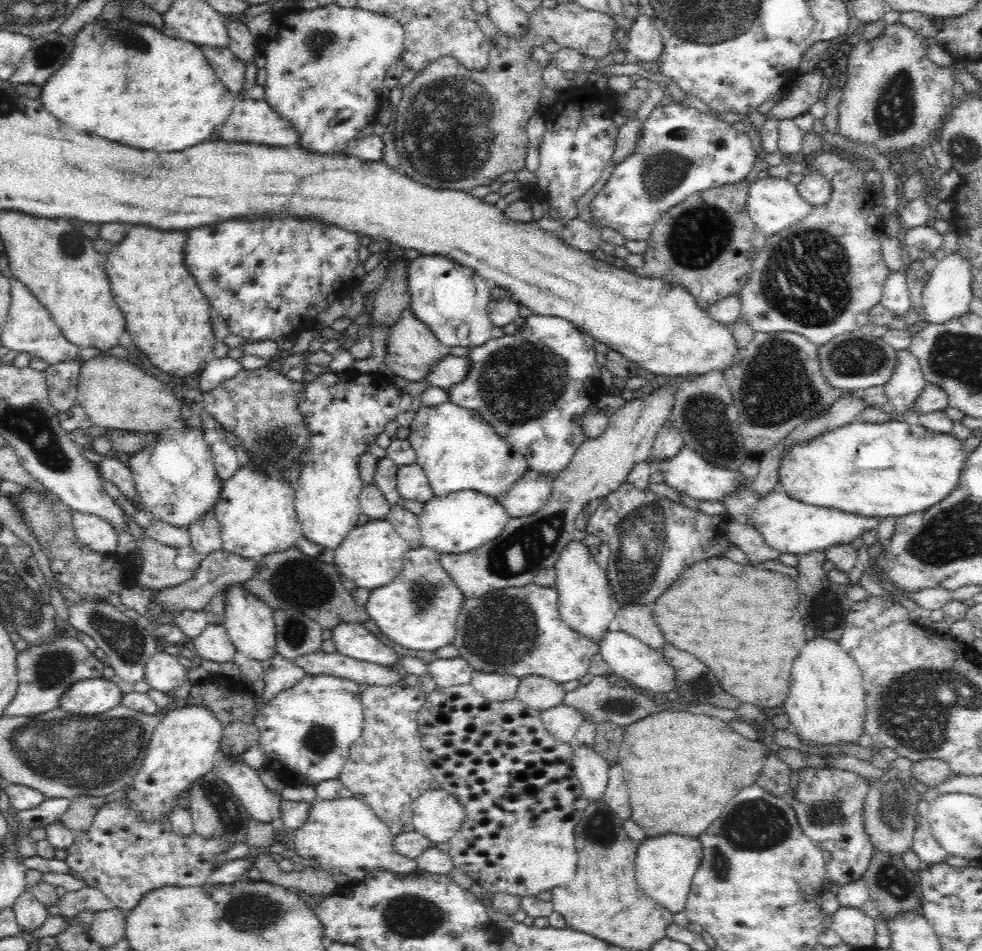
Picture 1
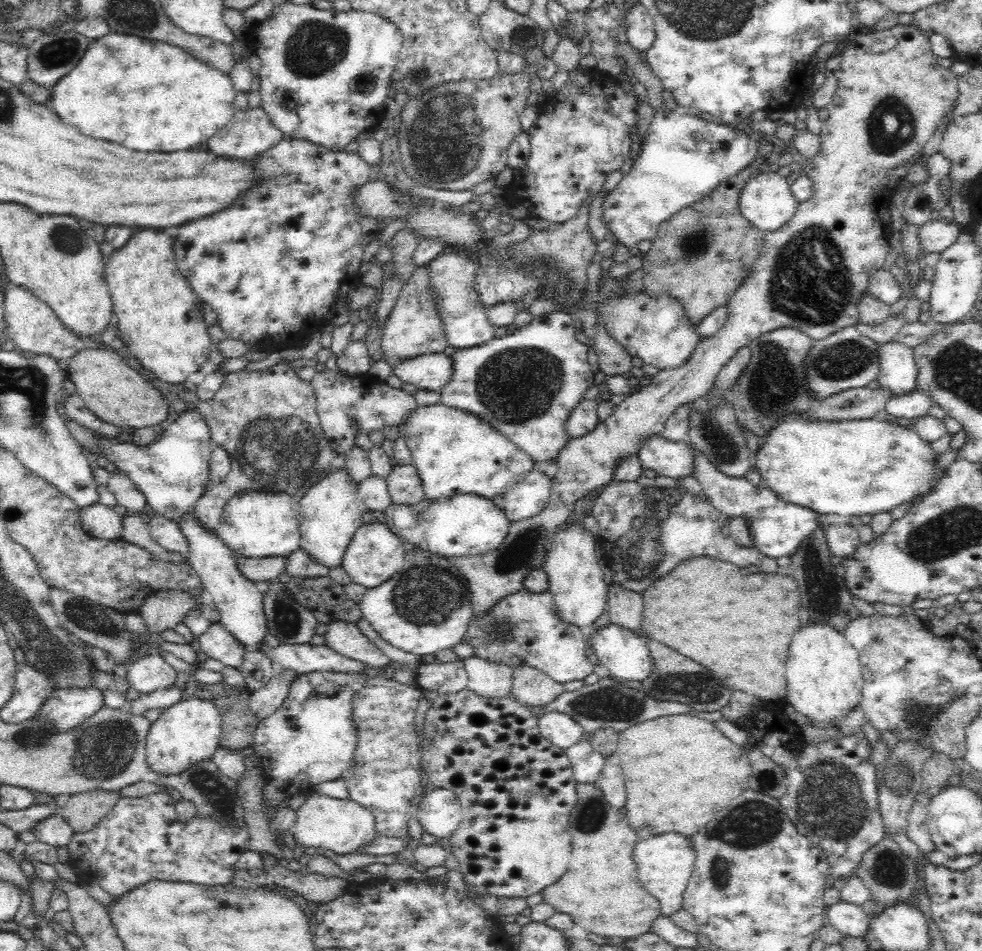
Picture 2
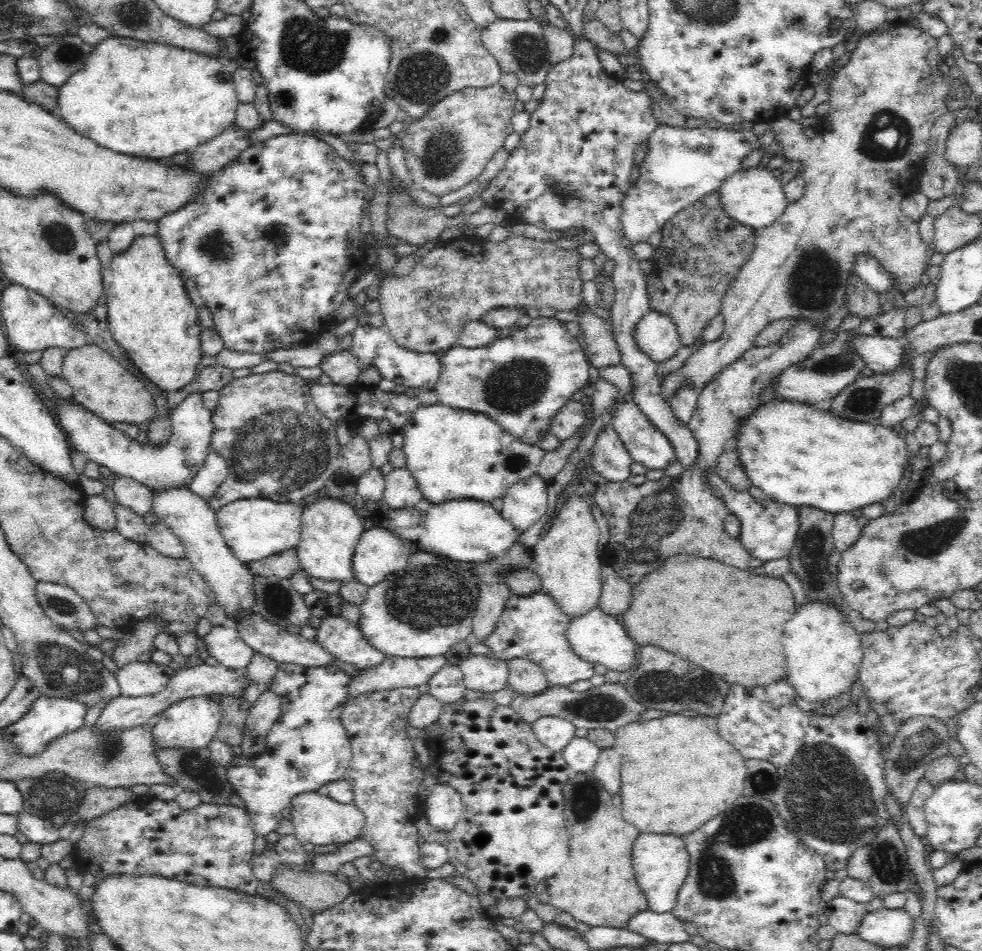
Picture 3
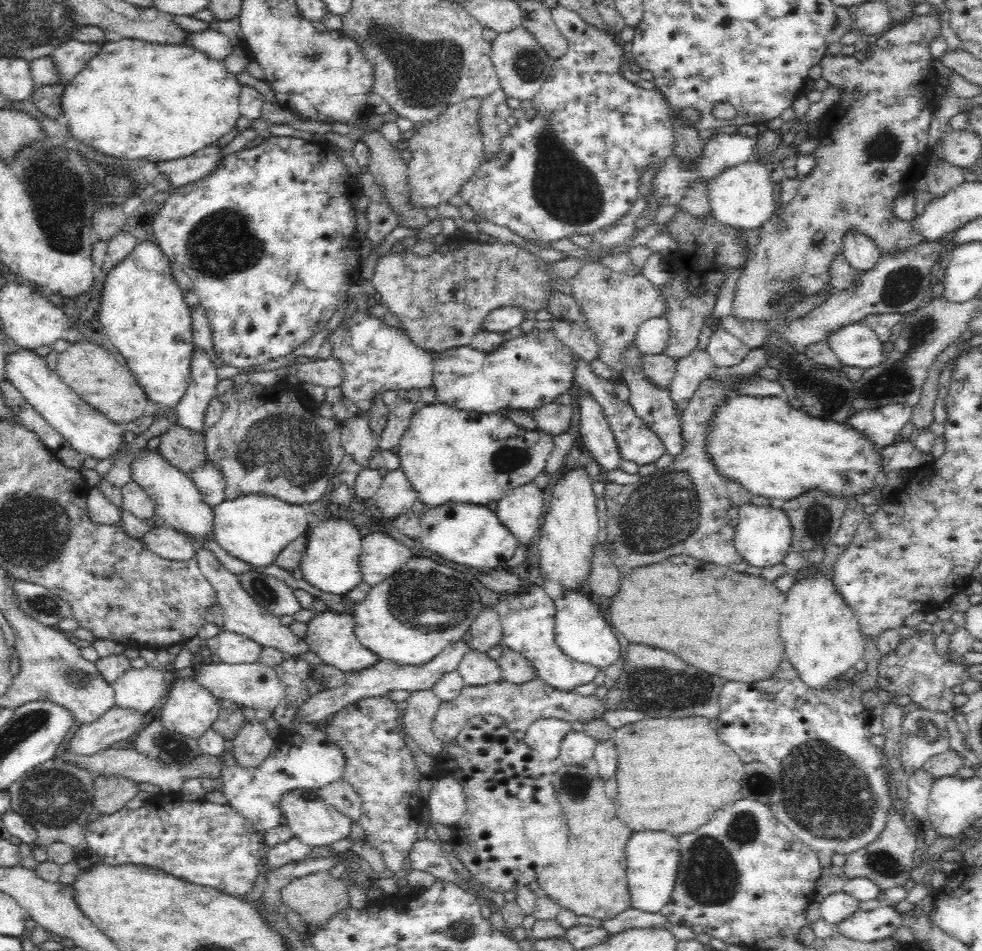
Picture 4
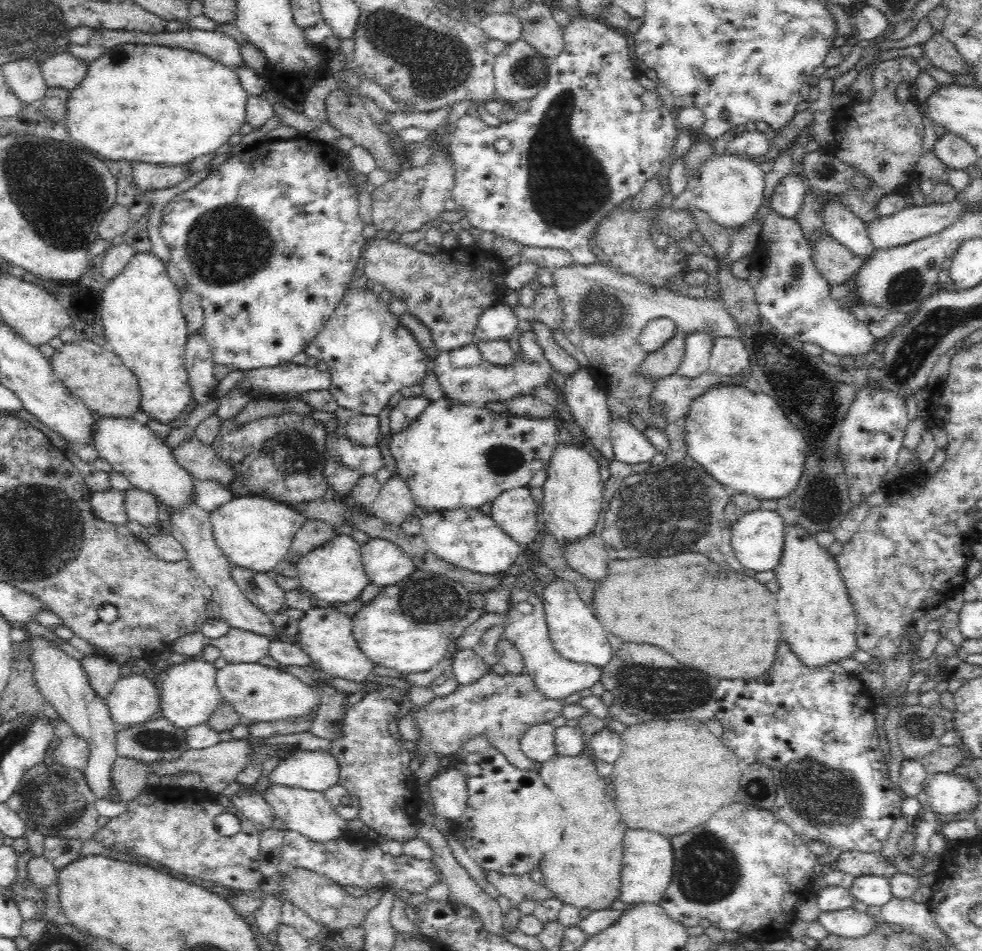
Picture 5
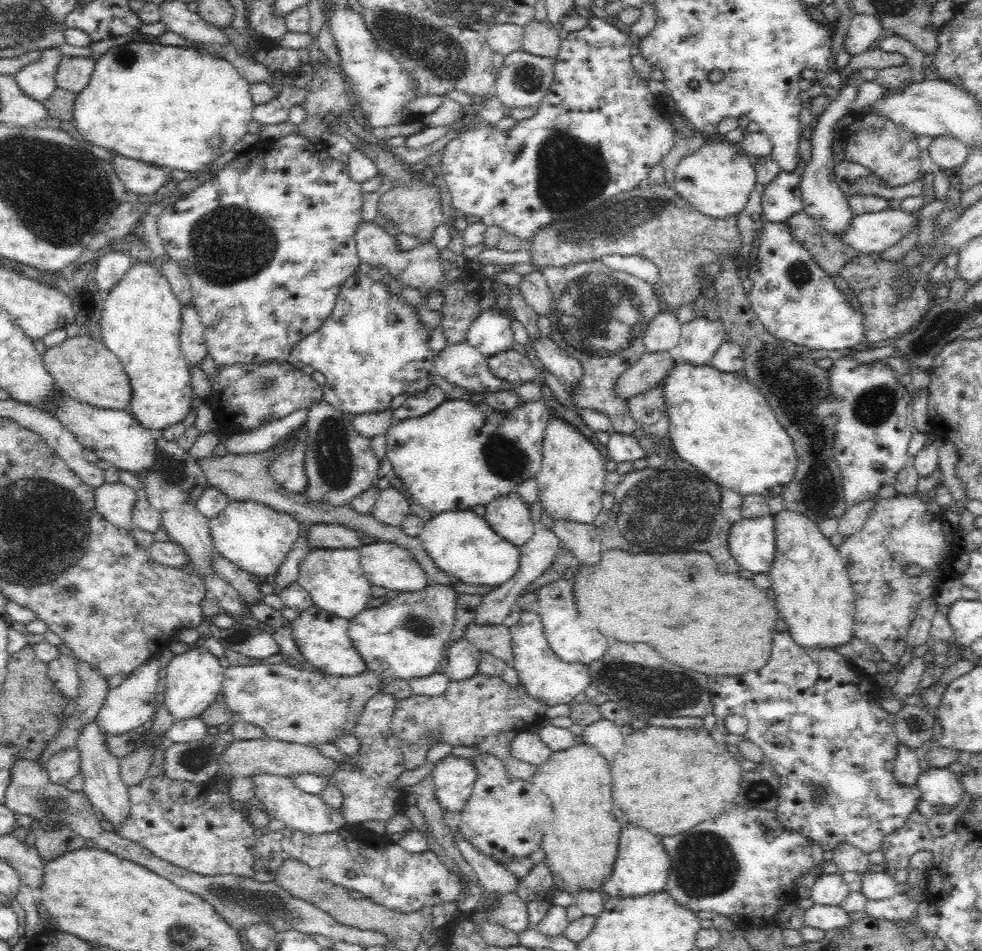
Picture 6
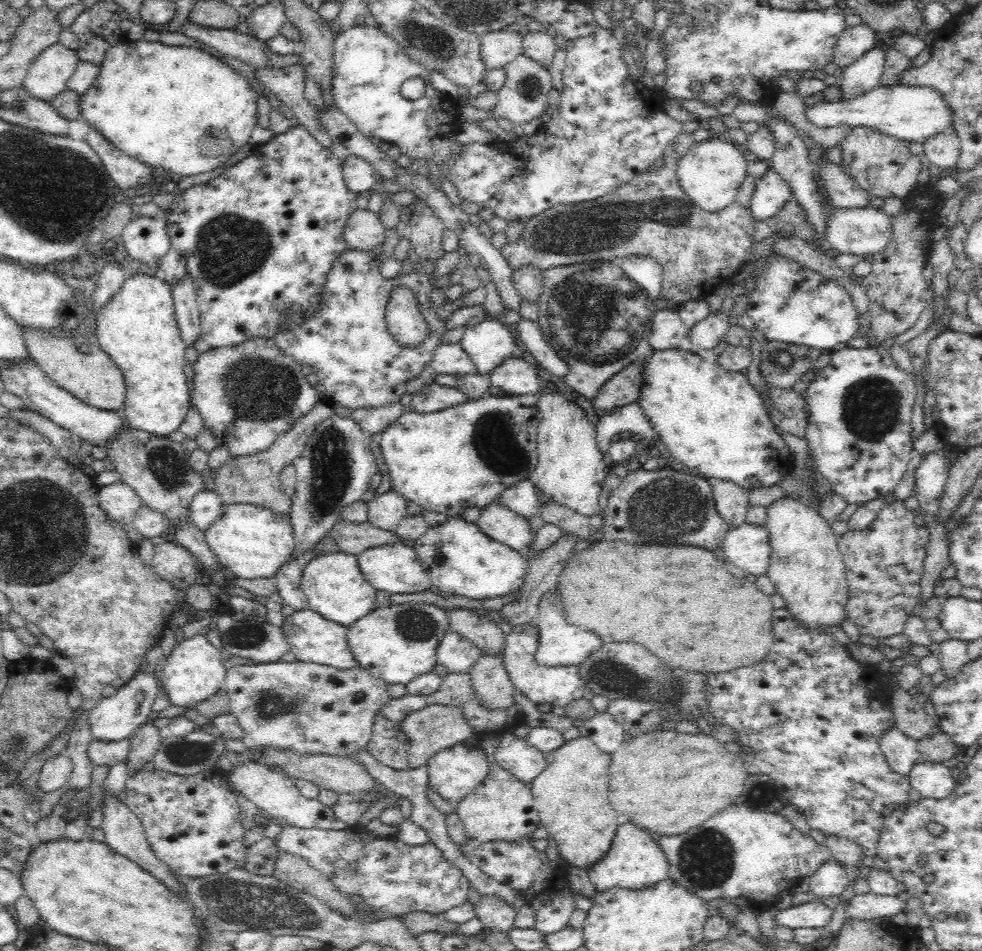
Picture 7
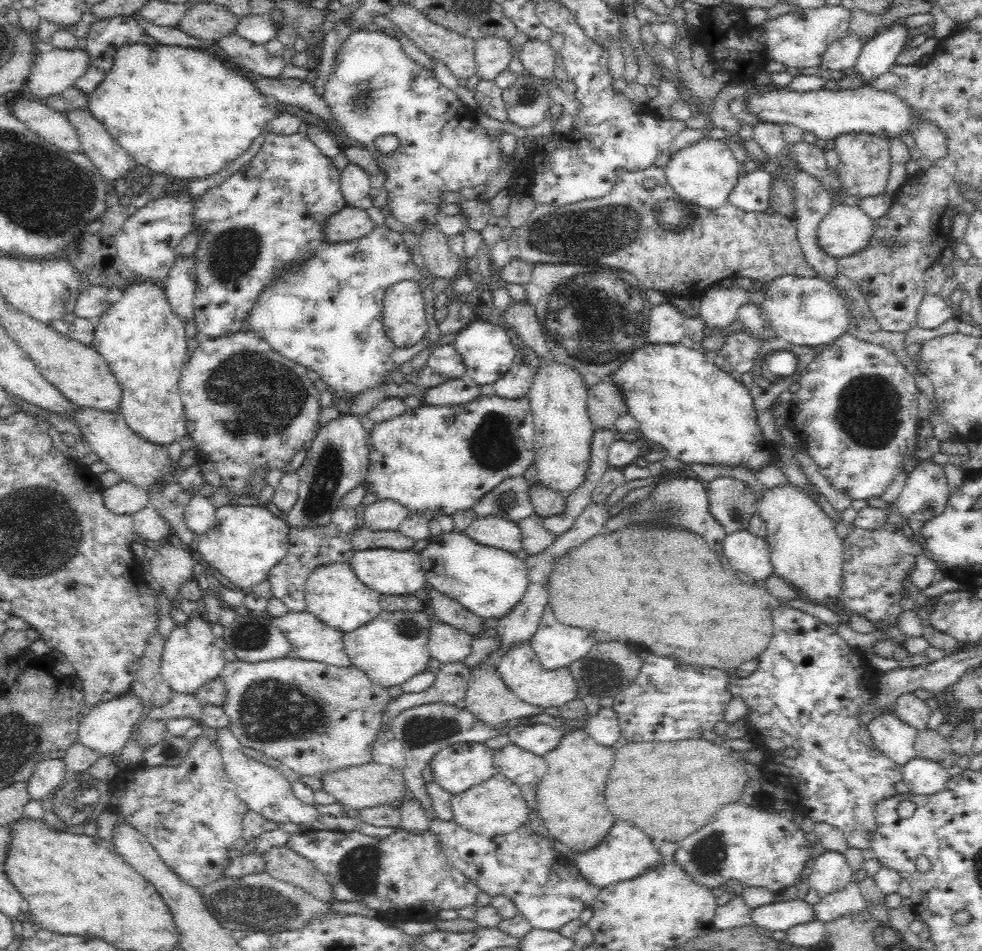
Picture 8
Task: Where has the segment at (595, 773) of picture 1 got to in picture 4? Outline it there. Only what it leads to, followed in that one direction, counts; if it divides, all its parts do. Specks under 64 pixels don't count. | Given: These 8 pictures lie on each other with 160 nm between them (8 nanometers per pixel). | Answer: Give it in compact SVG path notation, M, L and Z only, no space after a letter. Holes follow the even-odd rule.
M583 731L566 732L559 748L559 759L564 764L585 764L593 758L596 741Z

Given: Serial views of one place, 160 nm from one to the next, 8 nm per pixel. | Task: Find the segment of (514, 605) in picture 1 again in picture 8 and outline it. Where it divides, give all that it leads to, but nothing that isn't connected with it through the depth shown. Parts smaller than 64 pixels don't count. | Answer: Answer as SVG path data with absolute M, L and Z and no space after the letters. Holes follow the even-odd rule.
M520 644L520 646L506 653L496 669L504 685L506 685L514 695L525 703L541 708L544 712L546 708L550 708L550 706L556 708L579 697L577 694L578 687L576 686L576 681L570 674L568 668L542 668L530 644Z

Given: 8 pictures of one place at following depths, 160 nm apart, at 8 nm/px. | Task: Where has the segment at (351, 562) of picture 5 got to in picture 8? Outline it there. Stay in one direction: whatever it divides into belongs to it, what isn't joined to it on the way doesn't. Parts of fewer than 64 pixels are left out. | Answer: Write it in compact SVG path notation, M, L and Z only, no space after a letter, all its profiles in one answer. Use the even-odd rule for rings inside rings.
M332 563L318 567L308 577L305 584L305 607L306 611L316 615L324 624L346 634L371 623L383 611L381 595L356 578L350 563Z

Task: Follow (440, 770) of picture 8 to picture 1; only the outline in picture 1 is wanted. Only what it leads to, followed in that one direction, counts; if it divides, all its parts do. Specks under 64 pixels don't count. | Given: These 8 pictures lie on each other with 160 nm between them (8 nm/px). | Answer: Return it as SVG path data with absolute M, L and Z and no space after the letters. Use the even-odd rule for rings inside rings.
M430 789L419 796L413 804L413 822L415 830L424 835L431 842L449 842L449 840L460 830L465 818L464 807L459 800L444 789Z

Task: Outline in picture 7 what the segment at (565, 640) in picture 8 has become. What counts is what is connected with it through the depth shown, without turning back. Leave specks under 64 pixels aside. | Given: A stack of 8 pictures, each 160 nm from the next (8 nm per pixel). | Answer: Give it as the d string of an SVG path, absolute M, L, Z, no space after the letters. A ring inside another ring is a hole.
M557 588L547 592L540 599L538 626L538 644L536 648L536 662L546 668L574 666L578 667L590 654L600 648L600 638L592 636L586 632L586 628L580 628L573 624L568 624L564 619L562 611L562 599Z

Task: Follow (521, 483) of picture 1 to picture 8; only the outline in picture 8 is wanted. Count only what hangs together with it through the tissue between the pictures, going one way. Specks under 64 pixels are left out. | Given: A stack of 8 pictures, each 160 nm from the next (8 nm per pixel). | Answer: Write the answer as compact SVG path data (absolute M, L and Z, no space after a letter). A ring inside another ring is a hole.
M494 516L476 517L471 524L461 531L476 543L517 553L522 549L520 528L516 523Z

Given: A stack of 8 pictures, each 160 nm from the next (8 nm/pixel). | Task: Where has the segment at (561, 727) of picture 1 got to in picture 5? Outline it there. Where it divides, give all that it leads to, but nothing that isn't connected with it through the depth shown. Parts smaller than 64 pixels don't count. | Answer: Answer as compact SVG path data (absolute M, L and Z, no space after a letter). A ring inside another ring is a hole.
M540 723L531 726L522 736L519 745L522 752L539 764L556 756L554 744L554 726L549 723Z

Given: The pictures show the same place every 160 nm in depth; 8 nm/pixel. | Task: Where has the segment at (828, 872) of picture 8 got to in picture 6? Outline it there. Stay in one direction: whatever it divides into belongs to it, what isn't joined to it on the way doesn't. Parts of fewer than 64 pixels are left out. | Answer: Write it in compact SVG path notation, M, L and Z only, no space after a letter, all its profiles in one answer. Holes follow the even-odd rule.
M830 872L820 875L811 889L814 905L838 906L849 894L849 887L842 873Z

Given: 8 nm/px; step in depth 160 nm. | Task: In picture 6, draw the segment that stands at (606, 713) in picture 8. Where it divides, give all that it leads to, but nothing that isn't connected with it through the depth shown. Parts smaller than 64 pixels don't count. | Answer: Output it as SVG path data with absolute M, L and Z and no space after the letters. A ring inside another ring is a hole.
M600 718L598 722L584 727L580 735L579 741L588 743L598 750L598 752L612 760L613 756L624 746L624 738L621 727L615 722Z

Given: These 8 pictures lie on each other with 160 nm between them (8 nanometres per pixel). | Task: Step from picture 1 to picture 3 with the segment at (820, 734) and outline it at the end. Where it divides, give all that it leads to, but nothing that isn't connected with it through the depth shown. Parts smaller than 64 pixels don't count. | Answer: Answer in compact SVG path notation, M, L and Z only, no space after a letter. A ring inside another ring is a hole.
M806 600L802 608L798 608L786 622L782 644L790 666L786 679L795 688L796 694L808 702L824 702L834 698L851 688L852 682L859 677L863 659L860 635L848 615L829 602Z

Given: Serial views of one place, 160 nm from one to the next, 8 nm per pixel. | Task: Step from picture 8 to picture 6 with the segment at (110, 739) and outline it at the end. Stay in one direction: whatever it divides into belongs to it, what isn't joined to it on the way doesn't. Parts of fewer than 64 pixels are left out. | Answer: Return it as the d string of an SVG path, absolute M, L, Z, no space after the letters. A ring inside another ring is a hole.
M152 657L131 672L118 687L109 689L95 720L102 733L119 735L134 729L142 729L150 724L151 718L161 705L161 697L157 692L159 672L159 660Z

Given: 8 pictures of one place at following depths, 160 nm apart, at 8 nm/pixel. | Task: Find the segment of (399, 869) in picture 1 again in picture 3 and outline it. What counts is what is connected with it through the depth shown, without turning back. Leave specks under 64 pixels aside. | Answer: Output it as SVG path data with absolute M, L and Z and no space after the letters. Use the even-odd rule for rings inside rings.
M317 791L302 792L292 796L290 801L291 823L293 834L308 847L324 846L324 844L341 844L353 841L361 834L364 826L364 815L355 804L340 804Z

